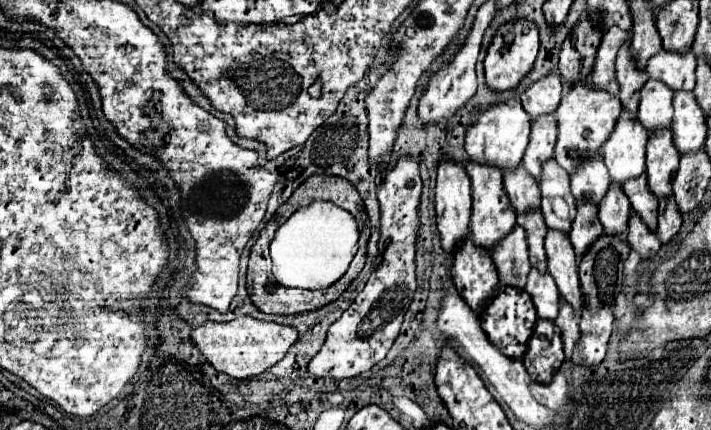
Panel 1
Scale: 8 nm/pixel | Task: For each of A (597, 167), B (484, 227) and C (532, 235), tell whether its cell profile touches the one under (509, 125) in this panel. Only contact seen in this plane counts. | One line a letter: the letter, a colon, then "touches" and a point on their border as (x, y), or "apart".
A: apart
B: touches (487, 165)
C: apart

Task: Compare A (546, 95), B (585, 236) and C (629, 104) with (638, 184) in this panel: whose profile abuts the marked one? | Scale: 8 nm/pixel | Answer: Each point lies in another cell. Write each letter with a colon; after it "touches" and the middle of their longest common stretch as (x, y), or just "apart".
A: apart
B: apart
C: apart

